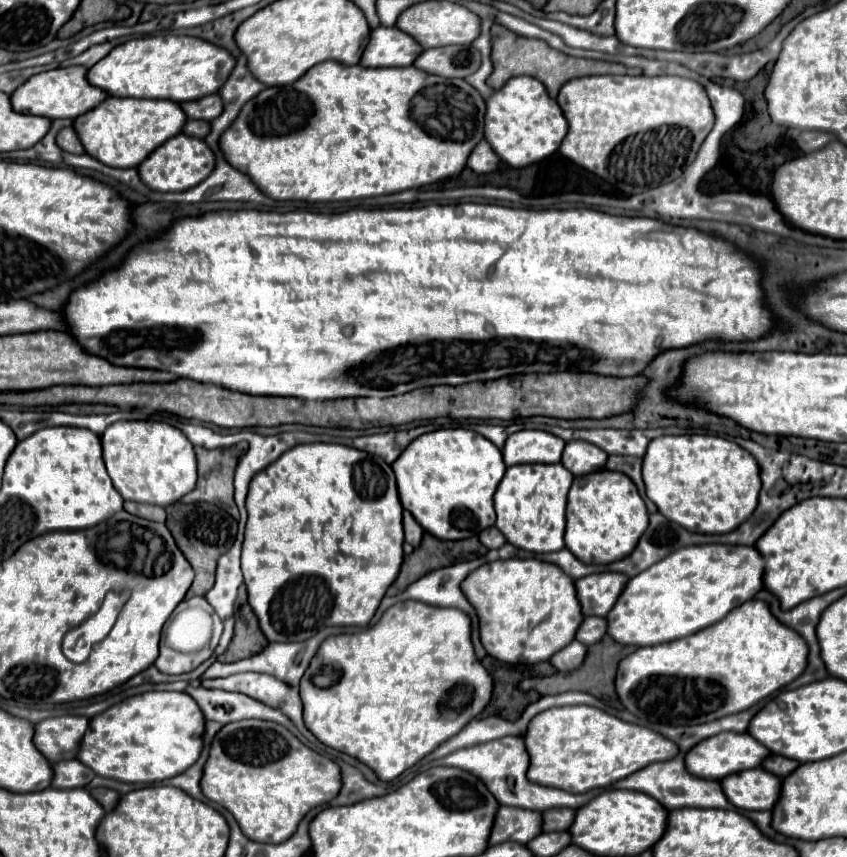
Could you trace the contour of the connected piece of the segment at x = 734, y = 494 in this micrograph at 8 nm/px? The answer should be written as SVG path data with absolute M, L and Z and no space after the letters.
M666 435L647 446L643 458L643 480L649 500L659 512L701 534L725 534L743 524L757 506L761 490L759 464L735 442L713 435Z

